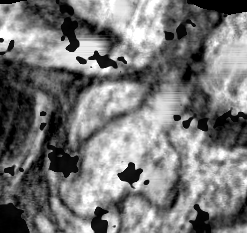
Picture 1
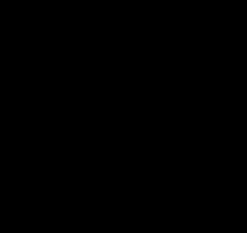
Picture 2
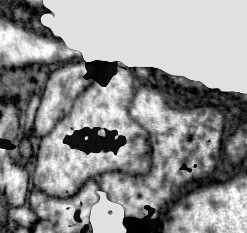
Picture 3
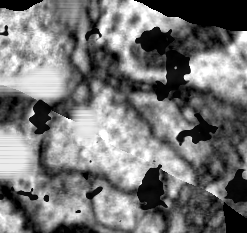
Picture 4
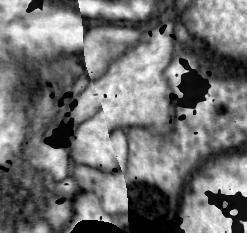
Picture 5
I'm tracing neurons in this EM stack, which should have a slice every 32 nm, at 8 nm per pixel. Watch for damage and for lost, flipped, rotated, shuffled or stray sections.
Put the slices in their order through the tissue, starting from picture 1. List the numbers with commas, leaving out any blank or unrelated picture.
1, 3, 5, 4

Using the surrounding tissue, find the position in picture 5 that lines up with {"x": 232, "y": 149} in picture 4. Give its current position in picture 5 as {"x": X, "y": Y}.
{"x": 39, "y": 113}

